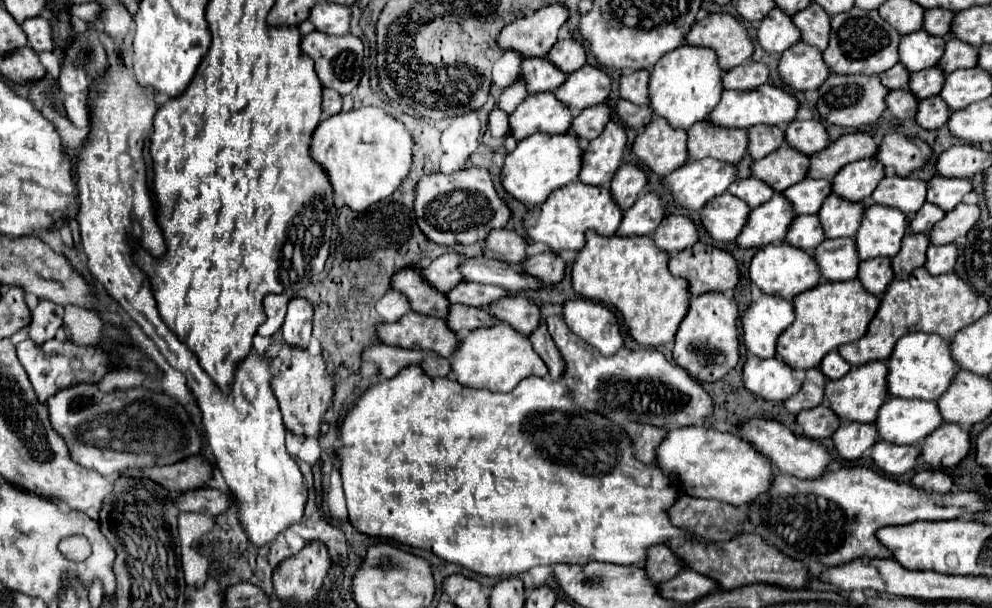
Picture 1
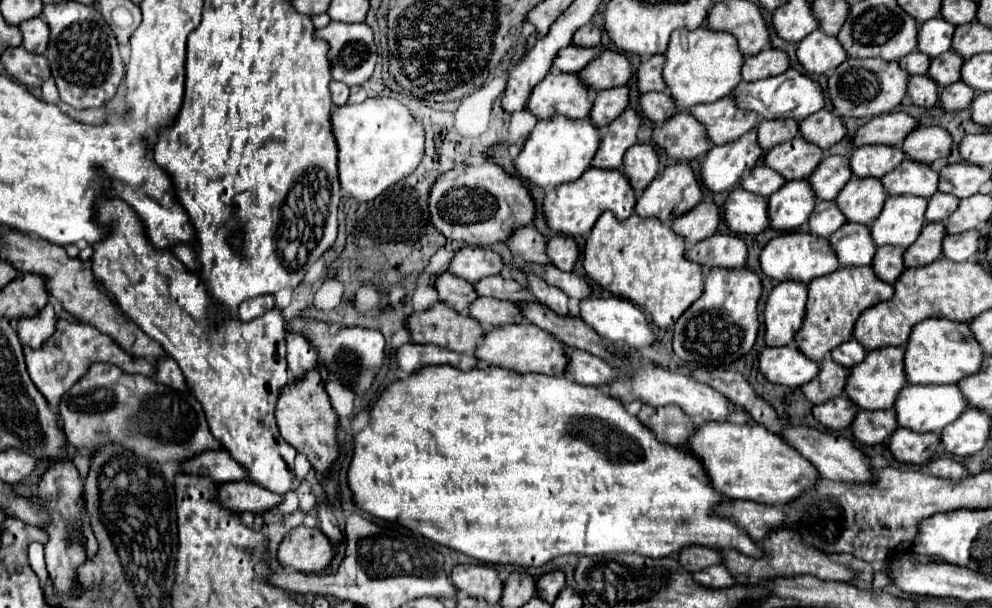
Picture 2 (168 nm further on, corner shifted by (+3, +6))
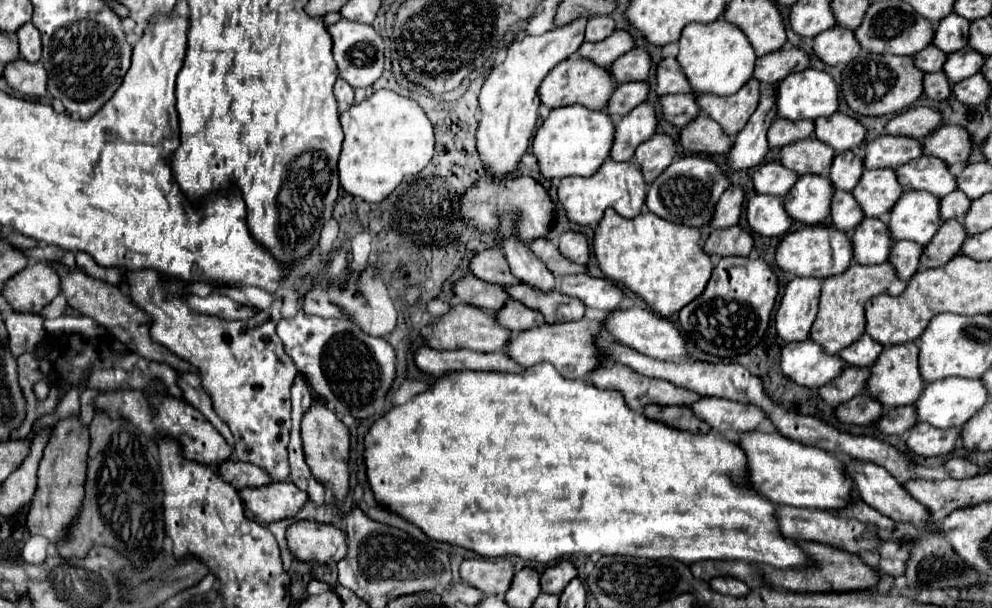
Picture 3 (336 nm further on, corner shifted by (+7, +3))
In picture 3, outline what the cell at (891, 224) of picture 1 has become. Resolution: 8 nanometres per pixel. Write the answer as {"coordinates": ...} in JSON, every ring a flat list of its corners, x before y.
{"coordinates":[[905,191,889,213,891,241,915,241,927,245,939,229,939,199,925,191]]}

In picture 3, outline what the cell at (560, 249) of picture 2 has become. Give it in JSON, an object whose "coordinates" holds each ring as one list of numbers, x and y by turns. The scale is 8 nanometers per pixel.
{"coordinates":[[567,231,559,237,559,253,577,265,585,265,589,259,589,243,581,233]]}

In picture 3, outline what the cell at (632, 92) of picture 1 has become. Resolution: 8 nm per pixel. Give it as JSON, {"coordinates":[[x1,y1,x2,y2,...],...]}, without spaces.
{"coordinates":[[673,57,663,59,657,65,657,73,655,73,655,93,667,95,671,91,687,91,691,93,691,87,687,87,687,79,683,79,683,75,679,75,679,63,675,63]]}

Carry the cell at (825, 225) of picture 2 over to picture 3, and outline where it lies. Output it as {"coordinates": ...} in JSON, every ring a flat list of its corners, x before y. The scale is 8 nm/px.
{"coordinates":[[835,191,831,201,831,225,847,233,855,225,859,225,861,219,863,219,863,213,859,211,859,205,855,203,855,199,851,199,851,193]]}

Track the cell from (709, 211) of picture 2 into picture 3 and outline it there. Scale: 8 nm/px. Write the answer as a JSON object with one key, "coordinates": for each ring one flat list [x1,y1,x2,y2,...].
{"coordinates":[[729,187,719,203,715,205,715,213,711,217,711,221,703,227,707,231,717,231,717,229,729,229,733,225,737,225,741,211,743,211,743,189,741,187]]}

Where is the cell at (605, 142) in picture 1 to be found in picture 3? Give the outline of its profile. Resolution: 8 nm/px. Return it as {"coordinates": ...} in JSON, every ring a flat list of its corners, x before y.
{"coordinates":[[641,103,631,113,627,113,615,125,615,141,611,147,611,161,631,161,637,145,647,141,657,127,657,117,651,105]]}

